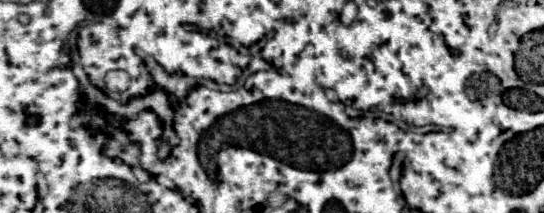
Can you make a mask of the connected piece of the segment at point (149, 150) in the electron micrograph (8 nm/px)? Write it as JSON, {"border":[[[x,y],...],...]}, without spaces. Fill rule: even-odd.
{"border":[[[151,109],[145,110],[136,119],[126,121],[124,129],[128,131],[132,141],[140,143],[140,151],[142,151],[140,165],[142,165],[142,169],[150,171],[150,167],[158,161],[158,157],[156,157],[156,147],[160,141],[160,119],[158,119],[158,115]]]}

